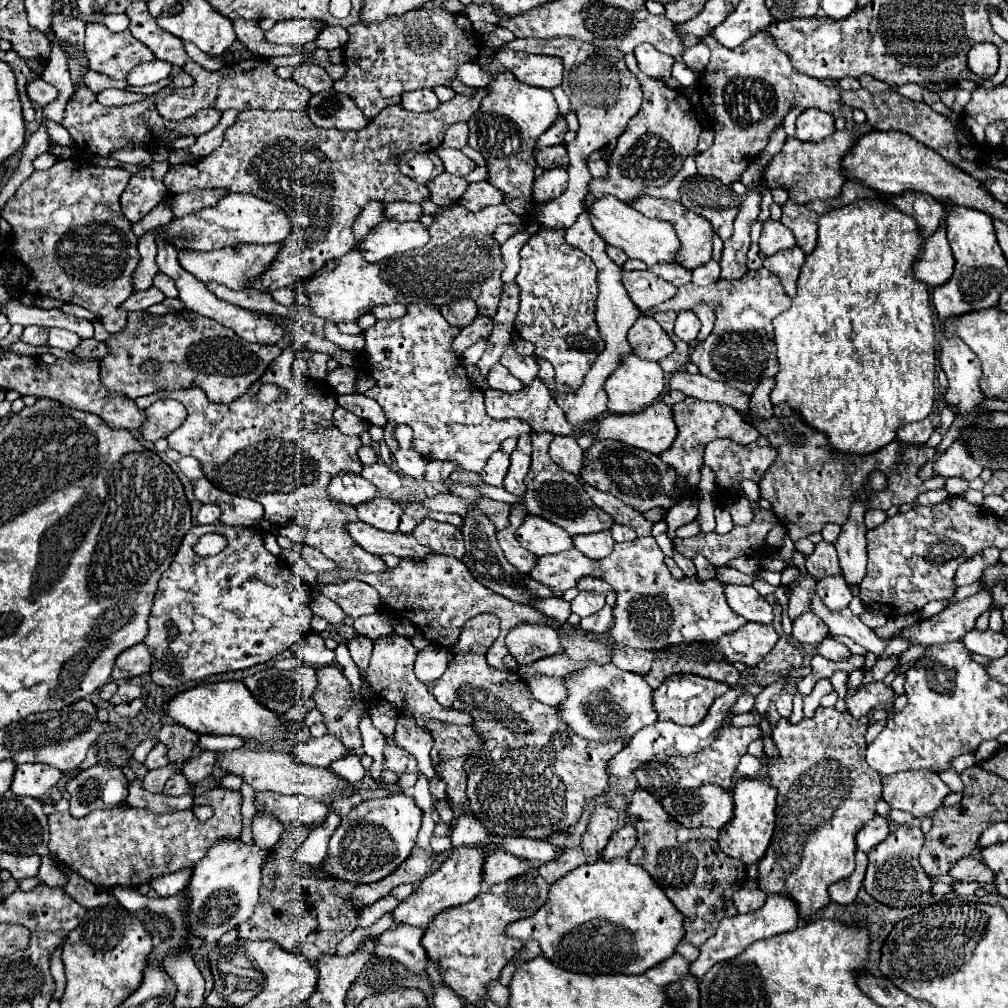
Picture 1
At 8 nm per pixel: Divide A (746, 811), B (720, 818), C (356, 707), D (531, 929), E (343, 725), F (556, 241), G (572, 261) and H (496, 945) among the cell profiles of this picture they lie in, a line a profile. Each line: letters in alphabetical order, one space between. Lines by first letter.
A
B
C E
D
F G
H

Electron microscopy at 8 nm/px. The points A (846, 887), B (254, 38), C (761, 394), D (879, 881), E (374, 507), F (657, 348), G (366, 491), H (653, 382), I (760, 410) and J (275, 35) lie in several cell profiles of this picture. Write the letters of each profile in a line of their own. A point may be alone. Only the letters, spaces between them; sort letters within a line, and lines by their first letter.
A
B
C I
D
E
F
G
H
J

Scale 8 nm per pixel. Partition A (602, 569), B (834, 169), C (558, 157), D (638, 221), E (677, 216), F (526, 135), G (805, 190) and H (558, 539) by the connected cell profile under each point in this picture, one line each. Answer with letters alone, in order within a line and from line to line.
A
B G
C
D
E
F
H

